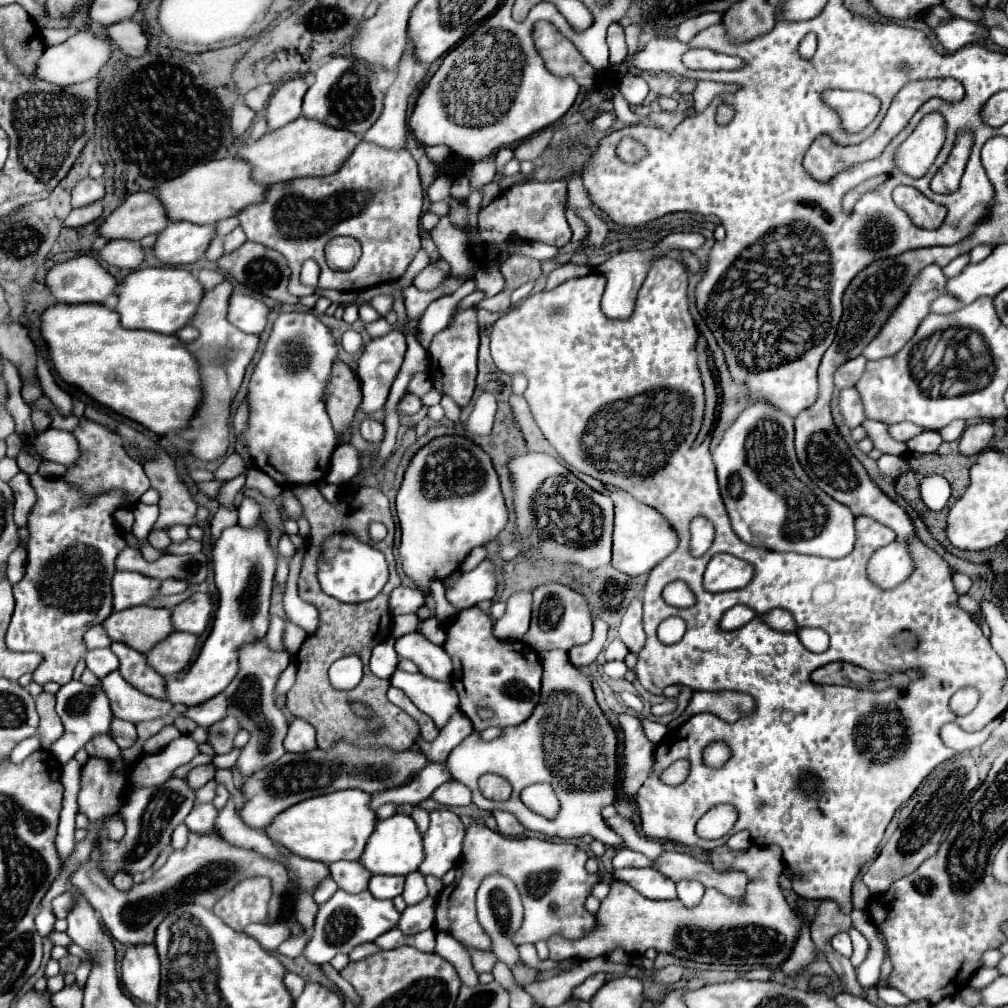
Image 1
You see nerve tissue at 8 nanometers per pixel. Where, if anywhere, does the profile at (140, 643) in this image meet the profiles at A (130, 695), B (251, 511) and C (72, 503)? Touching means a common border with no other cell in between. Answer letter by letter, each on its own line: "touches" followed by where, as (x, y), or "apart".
A: apart
B: apart
C: touches (106, 617)

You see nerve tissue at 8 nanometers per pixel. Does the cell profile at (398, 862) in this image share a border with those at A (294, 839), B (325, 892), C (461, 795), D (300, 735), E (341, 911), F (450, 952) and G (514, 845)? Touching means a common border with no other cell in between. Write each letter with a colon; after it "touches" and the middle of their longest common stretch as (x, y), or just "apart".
A: touches (367, 839)
B: apart
C: apart
D: apart
E: apart
F: apart
G: apart

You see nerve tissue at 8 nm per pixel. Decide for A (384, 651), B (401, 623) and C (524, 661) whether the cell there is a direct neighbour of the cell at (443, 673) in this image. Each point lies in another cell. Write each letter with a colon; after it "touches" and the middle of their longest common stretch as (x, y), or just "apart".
A: touches (395, 648)
B: touches (405, 633)
C: touches (451, 661)

